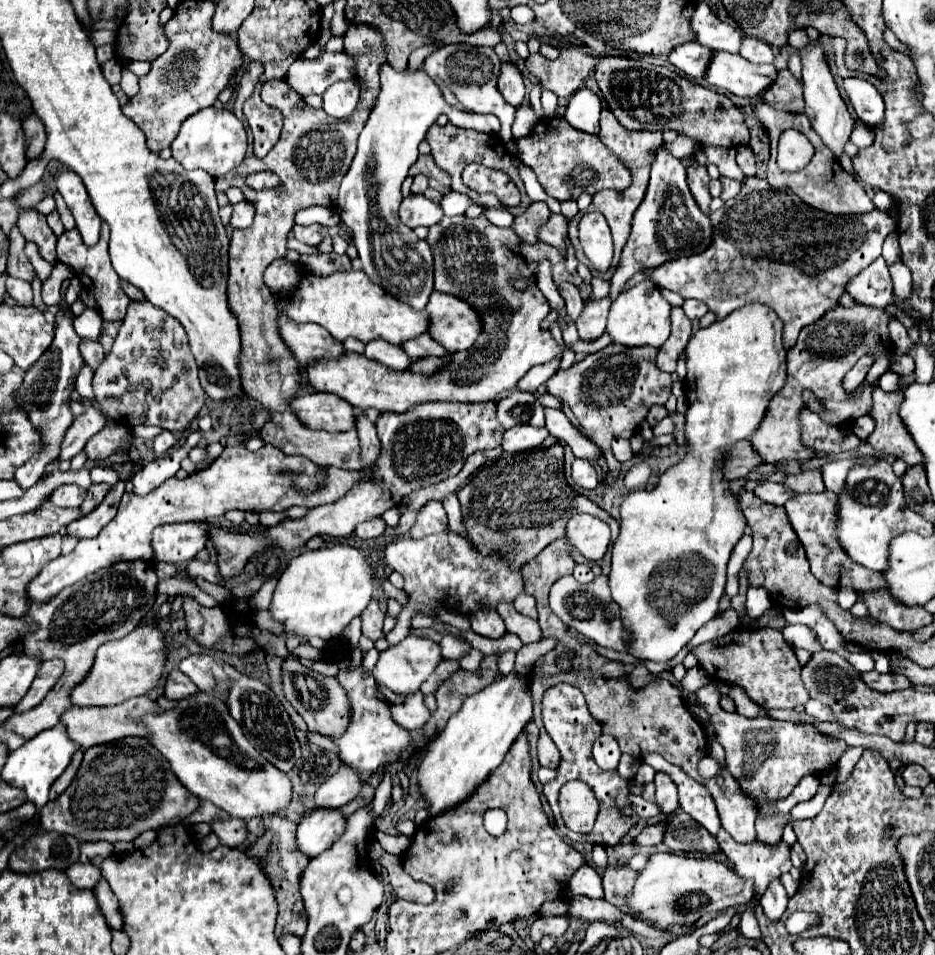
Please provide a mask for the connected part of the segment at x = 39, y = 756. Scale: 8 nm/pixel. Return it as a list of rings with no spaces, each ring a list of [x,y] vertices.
[[[61,724],[39,732],[35,738],[31,738],[25,746],[9,752],[9,758],[1,770],[1,778],[11,784],[17,786],[21,790],[25,790],[25,796],[29,802],[33,802],[37,808],[43,808],[45,802],[49,800],[49,788],[51,784],[63,774],[63,770],[67,768],[67,764],[71,762],[71,756],[79,750],[79,746],[75,742],[71,742],[65,734],[65,728]]]

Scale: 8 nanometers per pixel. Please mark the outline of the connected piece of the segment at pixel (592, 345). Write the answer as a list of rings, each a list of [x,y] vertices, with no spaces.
[[[603,334],[603,336],[601,336],[599,340],[595,340],[595,342],[587,342],[579,339],[577,344],[574,344],[573,346],[567,346],[565,344],[565,348],[570,349],[575,352],[575,354],[593,354],[593,352],[597,352],[597,350],[605,348],[609,342],[611,342],[609,334]]]

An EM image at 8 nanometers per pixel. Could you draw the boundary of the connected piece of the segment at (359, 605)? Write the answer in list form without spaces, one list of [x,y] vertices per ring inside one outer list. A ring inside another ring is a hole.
[[[323,546],[319,550],[301,552],[281,570],[269,614],[273,620],[283,622],[283,634],[295,634],[305,640],[311,636],[333,640],[365,610],[371,596],[373,572],[369,560],[353,546]]]

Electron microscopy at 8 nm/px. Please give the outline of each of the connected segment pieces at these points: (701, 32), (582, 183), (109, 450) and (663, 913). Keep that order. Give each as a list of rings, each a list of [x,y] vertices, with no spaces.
[[[699,2],[693,10],[693,16],[689,20],[693,34],[695,34],[695,42],[711,48],[711,50],[725,50],[725,52],[739,52],[741,46],[741,30],[721,22],[713,10],[709,8],[709,4]]]
[[[559,116],[539,120],[529,136],[517,140],[517,148],[519,158],[537,174],[543,190],[559,202],[577,200],[583,192],[593,196],[605,188],[621,192],[631,184],[629,168],[625,168],[625,164],[621,164],[605,144],[601,144],[599,136],[579,132]]]
[[[115,424],[115,426],[105,426],[97,436],[93,436],[85,446],[85,454],[91,460],[107,460],[113,454],[127,450],[129,446],[131,446],[129,428]]]
[[[659,852],[649,858],[637,874],[627,906],[643,922],[667,930],[673,924],[695,924],[703,914],[723,910],[727,906],[743,906],[753,898],[753,882],[737,876],[723,862],[713,858],[687,858],[679,854]]]

